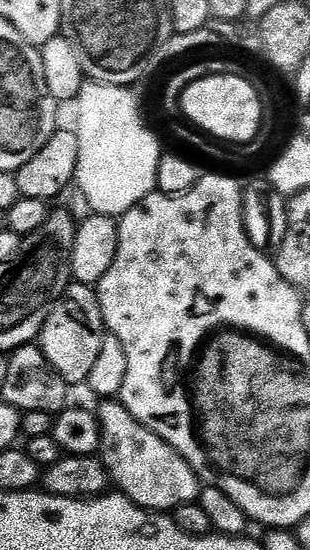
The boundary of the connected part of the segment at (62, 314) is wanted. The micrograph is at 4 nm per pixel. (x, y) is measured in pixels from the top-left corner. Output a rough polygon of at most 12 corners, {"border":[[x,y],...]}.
{"border":[[71,284],[46,310],[40,349],[85,383],[104,323],[97,293]]}

